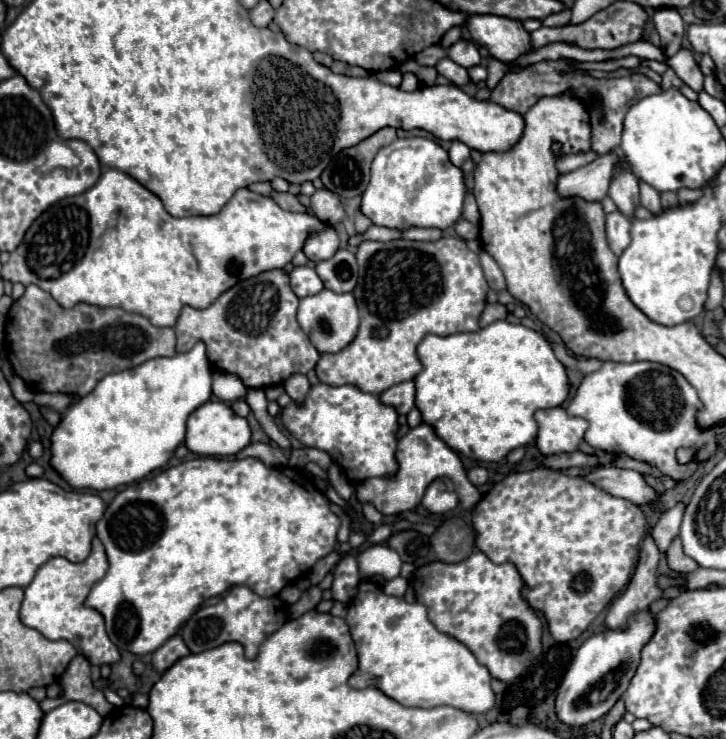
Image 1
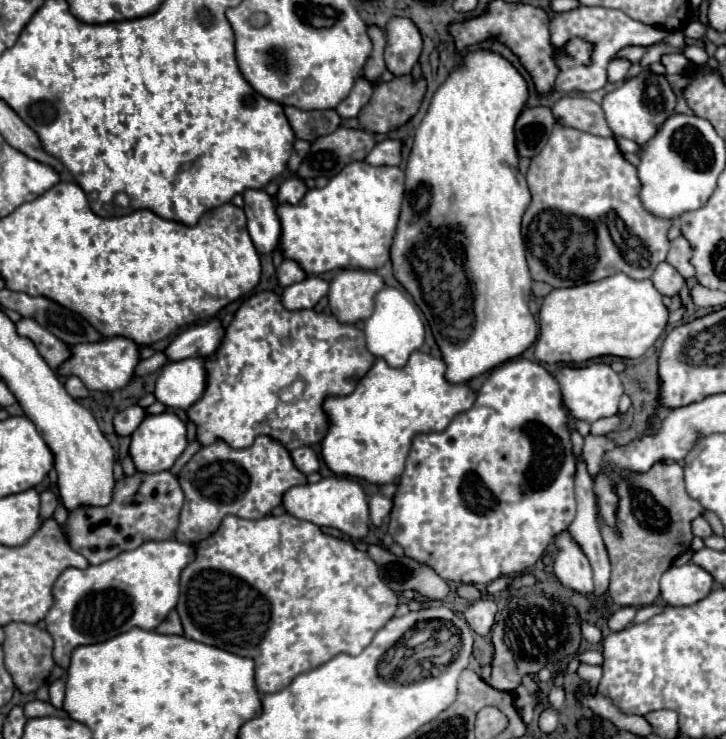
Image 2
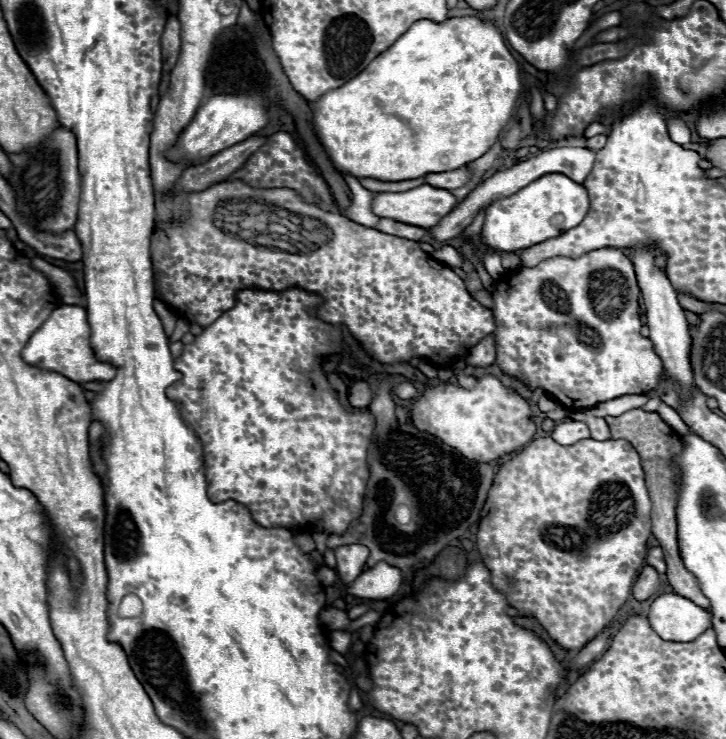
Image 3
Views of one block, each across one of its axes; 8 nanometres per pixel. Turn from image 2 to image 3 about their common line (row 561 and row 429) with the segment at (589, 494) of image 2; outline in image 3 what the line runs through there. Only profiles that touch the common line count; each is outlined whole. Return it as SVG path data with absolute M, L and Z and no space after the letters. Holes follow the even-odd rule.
M580 410L580 412L572 412L570 416L572 420L580 420L590 428L590 438L594 440L610 440L610 430L604 418L594 416L590 410Z

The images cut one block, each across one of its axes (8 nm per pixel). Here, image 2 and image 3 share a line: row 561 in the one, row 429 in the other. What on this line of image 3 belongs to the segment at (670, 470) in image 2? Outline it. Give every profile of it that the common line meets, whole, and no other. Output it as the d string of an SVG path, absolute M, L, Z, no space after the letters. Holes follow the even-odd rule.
M642 408L624 412L622 416L606 416L606 422L610 426L610 434L612 438L624 438L628 440L640 454L642 458L642 468L646 472L646 486L652 498L652 534L656 536L656 540L660 542L664 556L666 556L666 564L668 564L668 582L674 588L676 594L696 602L702 608L708 608L710 602L708 598L700 592L696 578L684 568L680 552L678 552L678 540L676 540L676 502L678 502L678 494L680 494L680 468L674 464L674 456L678 456L684 450L682 438L680 434L676 434L656 412L646 412Z

